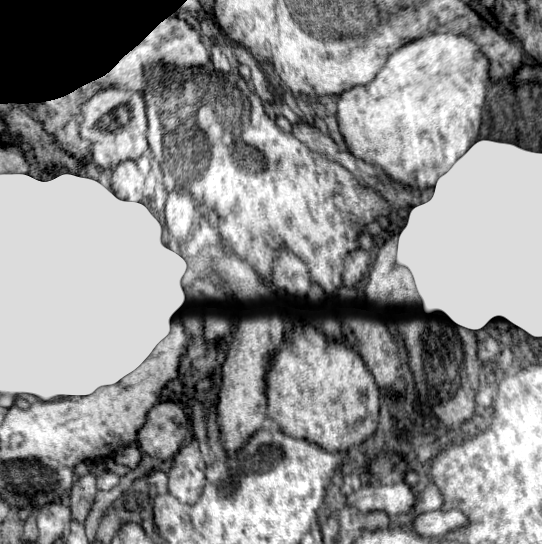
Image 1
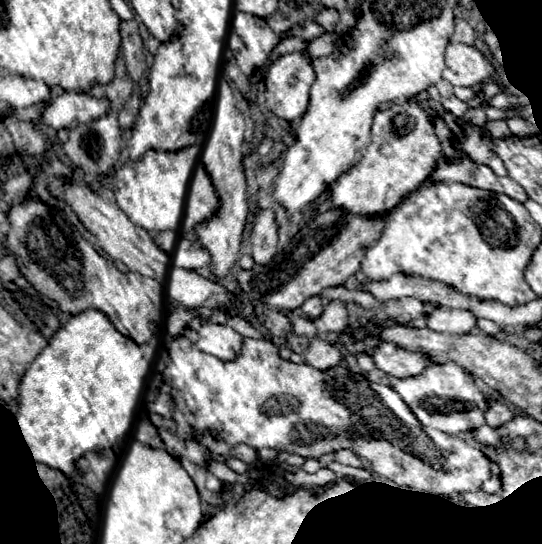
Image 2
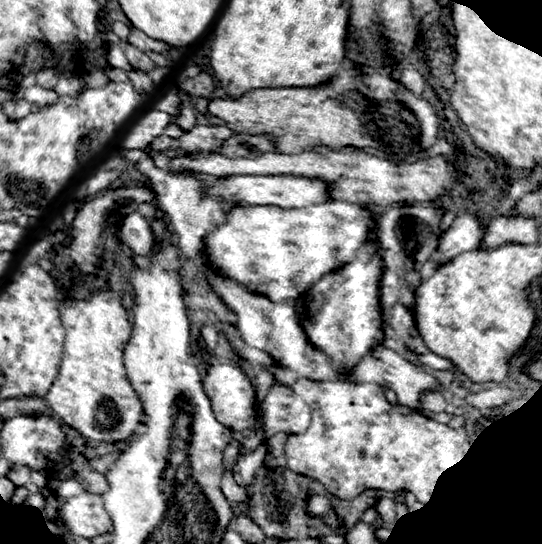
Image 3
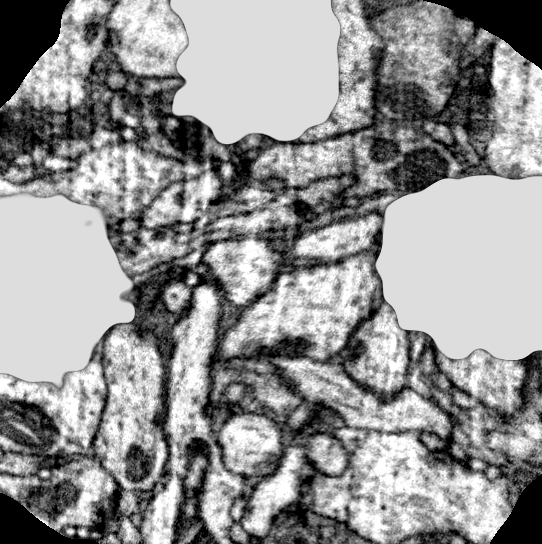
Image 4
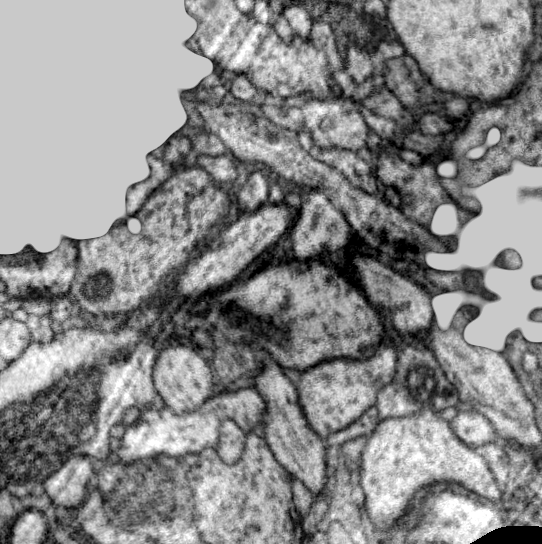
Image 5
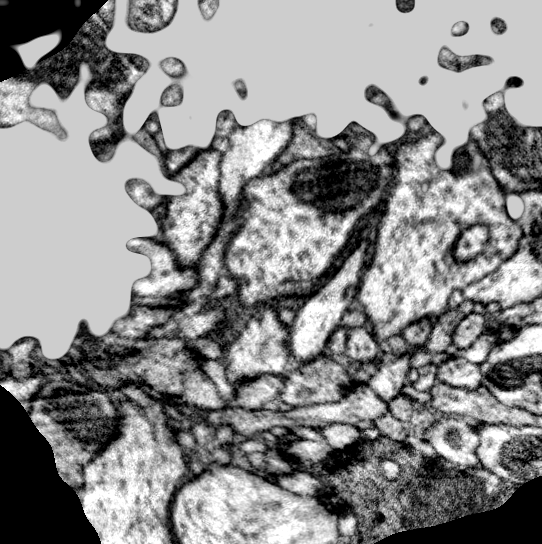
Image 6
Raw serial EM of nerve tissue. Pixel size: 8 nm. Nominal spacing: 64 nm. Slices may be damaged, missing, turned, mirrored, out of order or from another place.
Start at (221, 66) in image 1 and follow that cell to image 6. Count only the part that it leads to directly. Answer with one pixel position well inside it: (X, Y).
(455, 439)

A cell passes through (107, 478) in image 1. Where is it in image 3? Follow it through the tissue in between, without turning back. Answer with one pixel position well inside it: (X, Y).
(244, 471)

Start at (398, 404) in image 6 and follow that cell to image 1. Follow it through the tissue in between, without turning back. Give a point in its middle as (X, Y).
(181, 215)

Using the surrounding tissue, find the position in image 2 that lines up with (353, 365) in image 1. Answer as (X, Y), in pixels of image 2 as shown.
(149, 224)

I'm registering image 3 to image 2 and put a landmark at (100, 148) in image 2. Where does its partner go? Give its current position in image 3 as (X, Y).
(405, 237)

